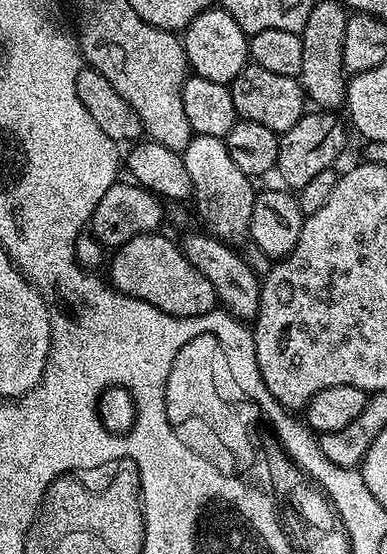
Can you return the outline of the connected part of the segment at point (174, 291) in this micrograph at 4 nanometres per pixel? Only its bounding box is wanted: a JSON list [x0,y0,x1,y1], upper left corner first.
[109,231,217,318]

